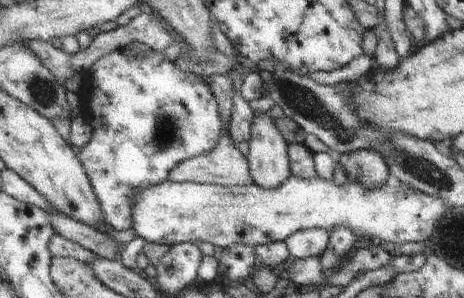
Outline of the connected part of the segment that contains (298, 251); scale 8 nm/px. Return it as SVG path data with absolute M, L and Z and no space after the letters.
M315 228L294 232L287 238L286 246L295 258L320 257L329 246L329 232L325 228Z

